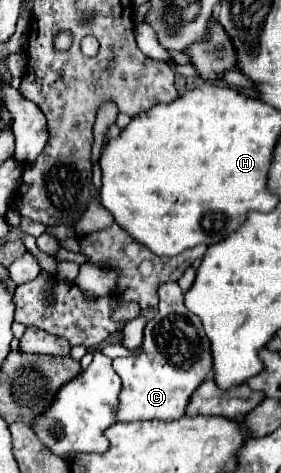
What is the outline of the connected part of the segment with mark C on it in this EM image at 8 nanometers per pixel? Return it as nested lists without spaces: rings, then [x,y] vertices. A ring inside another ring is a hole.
[[[166,283],[158,289],[158,315],[144,327],[144,341],[136,355],[114,359],[112,367],[122,379],[118,421],[176,421],[186,415],[192,393],[212,371],[210,339],[202,321],[184,305],[184,293],[178,283]]]

